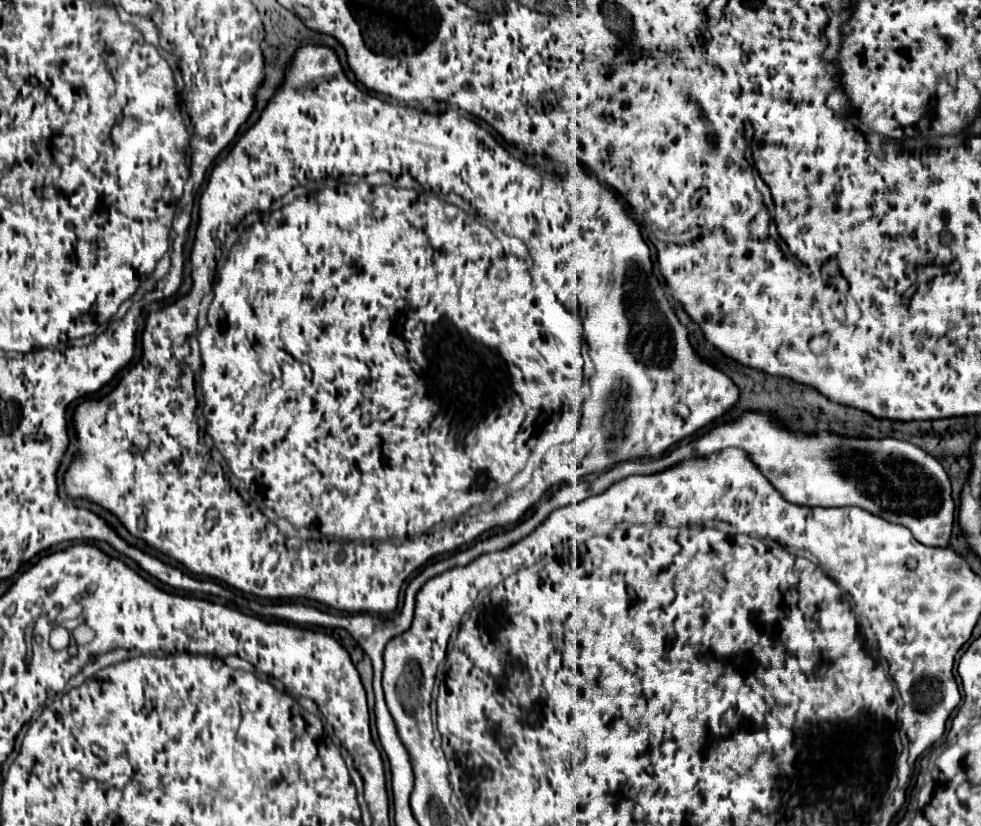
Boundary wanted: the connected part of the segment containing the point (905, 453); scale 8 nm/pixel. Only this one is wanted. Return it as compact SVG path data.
M744 413L738 421L718 425L710 433L706 433L704 437L700 437L688 445L680 445L678 449L670 451L662 459L654 459L648 463L620 463L598 477L590 475L590 479L596 479L596 493L604 493L610 485L622 481L624 477L660 473L660 471L666 471L686 459L716 455L728 447L736 447L736 449L746 451L750 461L756 467L760 467L760 473L790 503L808 505L808 507L814 507L814 505L820 505L820 507L856 505L856 507L860 507L872 515L878 515L890 523L898 523L898 525L908 527L912 531L912 535L928 547L948 547L948 543L950 543L956 505L952 499L950 479L948 479L944 467L932 455L928 455L926 451L922 451L920 447L916 447L912 443L898 441L898 439L878 439L878 441L876 439L854 439L854 437L838 437L834 433L796 435L786 429L780 429L766 413Z

